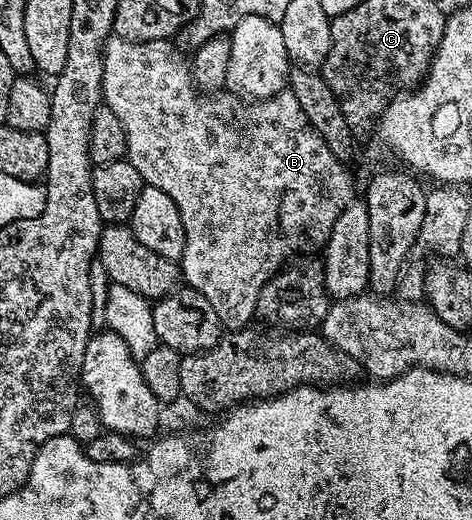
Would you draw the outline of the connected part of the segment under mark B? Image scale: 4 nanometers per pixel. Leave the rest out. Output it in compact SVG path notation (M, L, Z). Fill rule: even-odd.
M112 34L111 38L104 43L102 50L103 68L107 70L107 89L103 92L103 101L105 103L111 99L111 103L115 103L115 99L123 99L123 103L127 103L128 91L127 87L123 87L123 83L127 83L127 74L131 75L131 79L139 79L139 83L143 83L143 87L147 87L147 127L135 127L135 131L131 131L131 145L127 148L125 158L134 167L143 167L143 171L147 171L147 177L143 180L144 184L149 179L155 179L155 187L165 189L165 193L169 193L169 197L173 199L181 213L181 225L185 229L181 275L186 286L192 287L197 293L203 295L203 301L213 307L224 328L242 329L252 322L251 319L256 314L255 306L258 294L261 293L262 287L273 274L271 251L285 250L287 242L294 235L326 237L330 233L331 226L337 221L339 212L345 210L347 204L353 199L351 175L343 168L346 167L344 160L336 157L329 149L329 145L325 145L325 141L313 129L313 125L309 125L309 117L305 117L305 112L301 110L301 105L297 102L297 97L293 97L292 92L290 95L282 95L278 91L269 99L248 102L248 107L235 107L237 99L230 90L224 89L214 93L200 92L199 88L195 86L195 82L191 80L191 68L188 60L185 55L183 59L182 53L173 44L171 39L156 39L153 44L148 42L146 46L142 46L123 39L120 35ZM147 155L159 155L159 163L147 163Z

